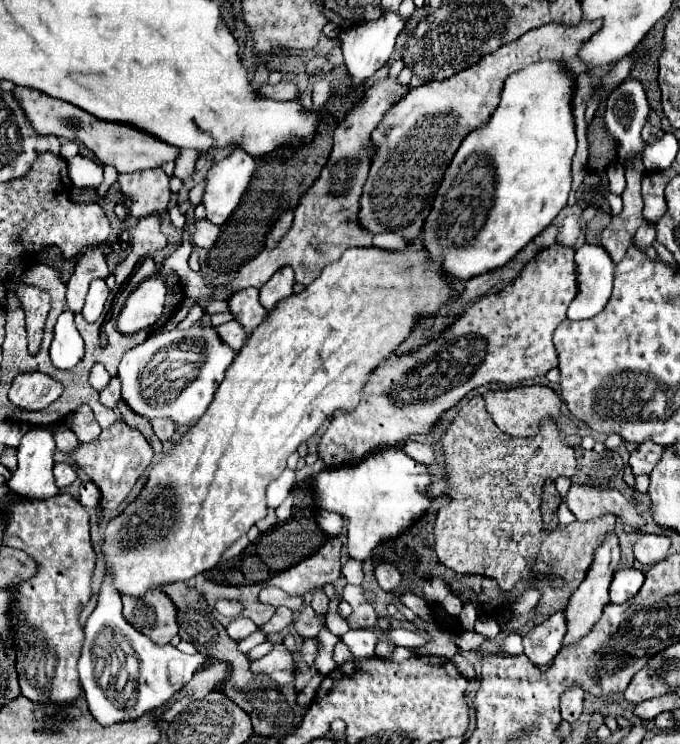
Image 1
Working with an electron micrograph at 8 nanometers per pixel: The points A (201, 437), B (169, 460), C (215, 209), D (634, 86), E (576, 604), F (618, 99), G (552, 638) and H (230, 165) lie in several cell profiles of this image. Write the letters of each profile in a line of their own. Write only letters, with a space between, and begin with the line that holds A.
A B
C H
D F
E
G

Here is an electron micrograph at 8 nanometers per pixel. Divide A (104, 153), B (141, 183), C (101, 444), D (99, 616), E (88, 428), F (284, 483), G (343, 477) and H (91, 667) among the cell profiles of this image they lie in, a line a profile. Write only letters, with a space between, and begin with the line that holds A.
A
B
C
D H
E
F
G

